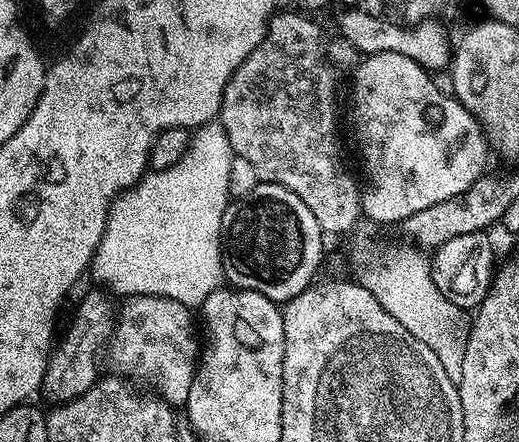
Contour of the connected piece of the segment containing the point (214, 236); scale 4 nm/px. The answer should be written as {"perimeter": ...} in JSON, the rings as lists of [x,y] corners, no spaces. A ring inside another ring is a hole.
{"perimeter":[[[217,121],[206,123],[204,127],[196,128],[192,132],[189,140],[189,149],[178,163],[171,165],[165,171],[150,170],[141,176],[141,179],[134,185],[132,191],[125,191],[122,195],[118,195],[117,200],[113,202],[113,207],[109,211],[109,220],[105,226],[101,243],[97,246],[97,251],[93,254],[91,275],[94,275],[102,283],[98,284],[102,288],[108,289],[114,296],[158,295],[159,297],[167,297],[168,299],[179,301],[183,306],[190,309],[200,308],[208,295],[222,290],[223,284],[226,282],[226,277],[225,270],[223,269],[223,261],[221,260],[221,226],[223,225],[225,210],[231,202],[229,182],[231,181],[231,165],[233,164],[234,158],[233,146],[227,137],[225,128]]]}

